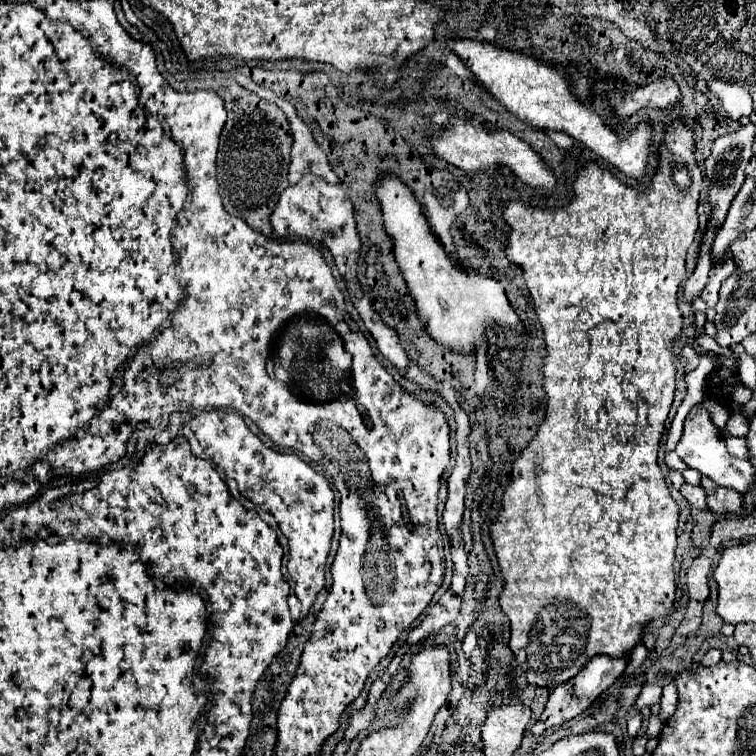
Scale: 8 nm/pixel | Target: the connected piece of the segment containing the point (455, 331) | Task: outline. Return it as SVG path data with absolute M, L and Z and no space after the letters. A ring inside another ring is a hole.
M385 173L385 177L381 177L381 185L377 185L377 197L383 209L385 229L395 241L395 261L401 267L415 299L417 313L425 319L425 327L435 341L449 345L449 349L461 349L461 353L473 355L479 341L497 341L493 325L521 329L519 317L511 309L503 287L497 285L495 279L453 265L449 253L431 233L429 223L421 213L421 205L417 205L417 199L409 193L407 185L403 185L393 173Z

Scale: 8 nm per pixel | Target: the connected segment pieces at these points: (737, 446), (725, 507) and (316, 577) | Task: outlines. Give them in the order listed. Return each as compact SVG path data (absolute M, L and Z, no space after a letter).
M725 435L725 443L727 443L727 449L729 449L731 453L735 453L735 457L747 459L747 441L745 441L743 437Z
M701 477L701 487L707 493L707 507L719 515L725 513L741 513L741 495L733 489L721 487L713 481L709 481L709 477Z
M204 410L186 422L185 425L192 427L195 437L199 439L201 447L211 457L211 461L229 479L233 477L237 481L241 495L251 499L257 507L261 507L263 511L269 511L275 517L281 533L289 541L289 564L287 564L287 569L289 575L295 581L295 595L301 601L301 609L303 609L301 617L307 615L307 611L311 609L311 605L313 605L313 601L317 597L317 593L325 585L325 561L327 561L327 553L329 553L331 537L333 537L333 491L331 491L327 479L323 477L323 473L315 471L311 465L307 465L303 459L299 459L299 455L295 455L295 453L279 453L279 451L273 451L271 447L267 447L245 425L243 417L237 415L237 413Z

